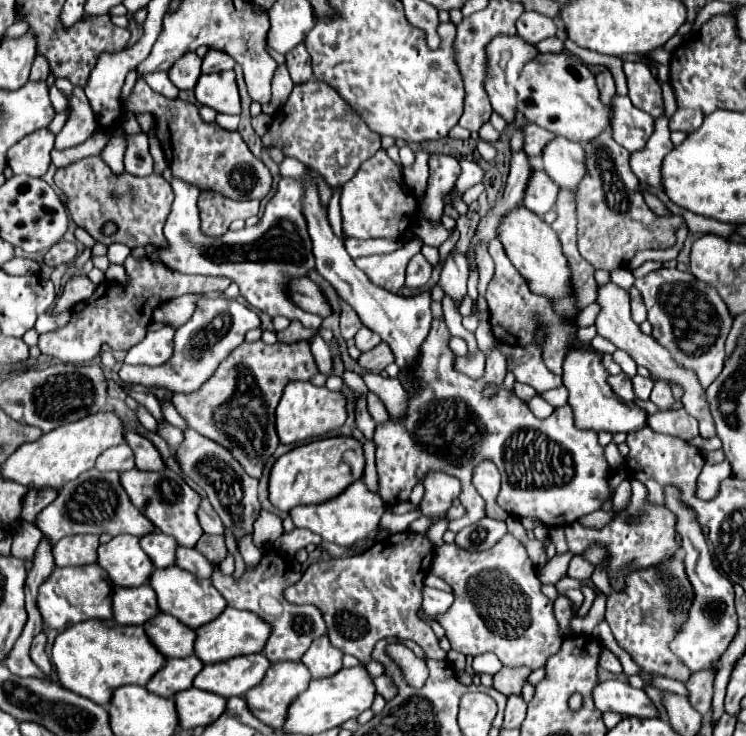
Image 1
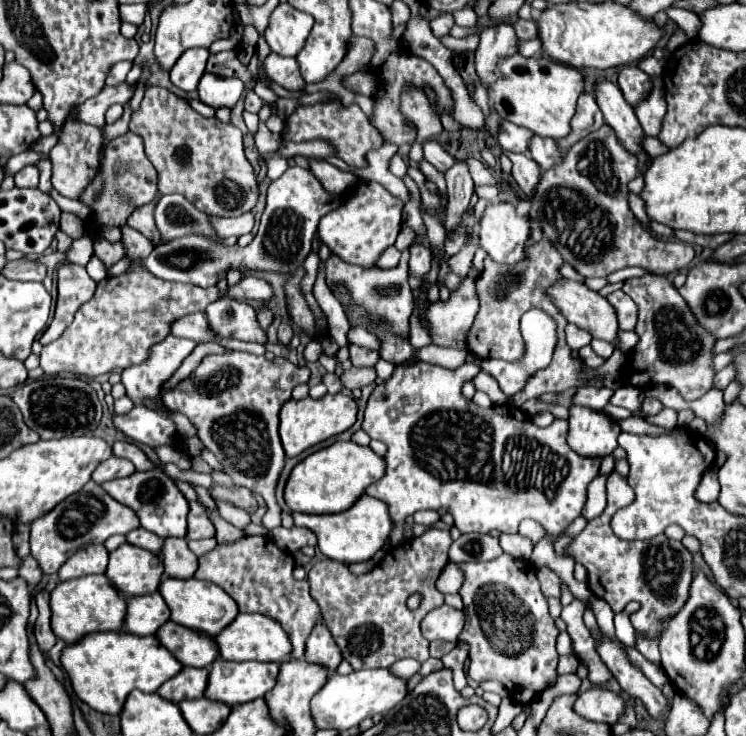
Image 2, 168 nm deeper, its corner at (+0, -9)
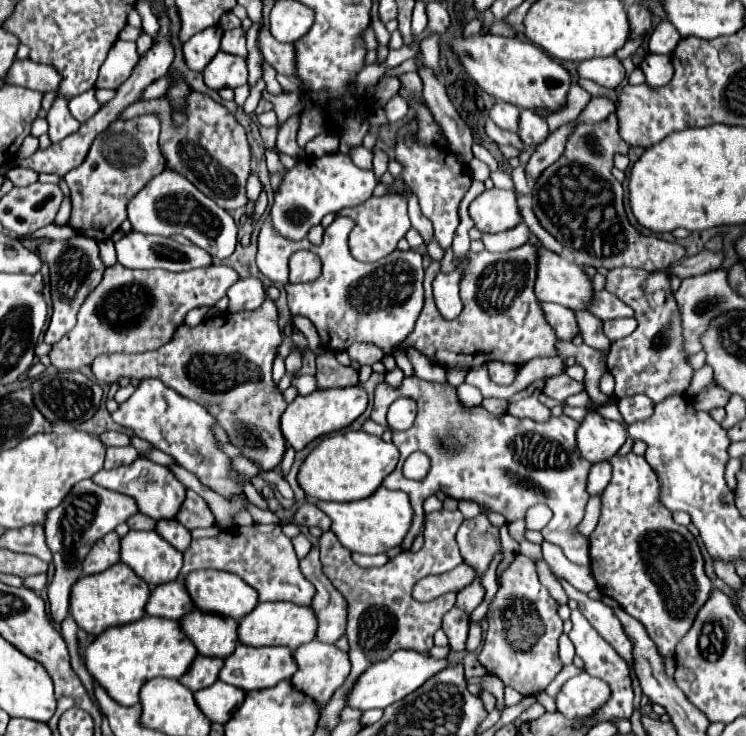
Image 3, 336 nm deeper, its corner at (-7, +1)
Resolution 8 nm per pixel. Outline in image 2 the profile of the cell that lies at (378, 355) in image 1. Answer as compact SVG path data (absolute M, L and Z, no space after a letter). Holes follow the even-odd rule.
M351 368L347 372L341 374L341 382L345 388L349 390L355 390L355 388L363 388L367 384L373 384L377 378L375 374L375 368Z

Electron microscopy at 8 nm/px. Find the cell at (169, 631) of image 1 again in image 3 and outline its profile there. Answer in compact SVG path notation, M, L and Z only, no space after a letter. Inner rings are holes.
M192 610L180 618L180 628L202 656L228 658L238 642L234 618Z

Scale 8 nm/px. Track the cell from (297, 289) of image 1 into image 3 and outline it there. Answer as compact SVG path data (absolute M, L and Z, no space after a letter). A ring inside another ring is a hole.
M114 264L114 268L104 272L102 282L96 286L96 290L84 300L80 312L78 312L78 324L62 336L50 350L50 362L52 366L60 370L80 370L82 366L90 366L96 356L100 354L140 354L158 350L160 346L168 344L172 340L174 332L180 324L184 324L184 316L200 306L214 306L220 298L226 296L228 288L240 280L238 272L224 264L212 264L212 268L196 268L190 272L164 272L164 270L126 270L120 264Z

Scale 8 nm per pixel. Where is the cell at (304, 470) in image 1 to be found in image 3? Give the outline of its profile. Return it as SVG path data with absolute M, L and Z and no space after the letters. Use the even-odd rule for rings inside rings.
M350 430L322 440L306 456L296 480L312 500L354 502L368 498L382 484L382 480L396 468L398 456L398 448L392 442L384 442L382 438L366 434L364 430Z

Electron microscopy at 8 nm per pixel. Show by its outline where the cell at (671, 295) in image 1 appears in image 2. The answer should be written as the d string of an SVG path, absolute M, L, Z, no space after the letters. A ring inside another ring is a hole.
M645 274L641 278L629 278L621 288L637 304L635 332L639 342L629 352L621 370L621 382L625 386L645 388L649 384L667 384L679 390L685 400L697 400L711 390L713 368L711 348L715 338L695 322L687 302L667 276Z

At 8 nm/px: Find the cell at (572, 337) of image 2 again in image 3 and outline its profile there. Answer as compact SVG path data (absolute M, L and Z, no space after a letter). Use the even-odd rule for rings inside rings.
M542 304L544 314L548 314L548 322L552 322L552 328L556 328L556 334L564 342L572 342L580 334L580 326L576 322L576 314L564 306L558 304Z

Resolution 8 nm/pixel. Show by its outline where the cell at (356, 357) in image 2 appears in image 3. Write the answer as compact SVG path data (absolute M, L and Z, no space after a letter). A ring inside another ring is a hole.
M358 342L358 344L352 344L348 348L348 354L352 360L358 360L360 364L366 364L366 366L372 366L374 362L380 362L384 352L382 348L378 348L376 344L370 344L370 342Z

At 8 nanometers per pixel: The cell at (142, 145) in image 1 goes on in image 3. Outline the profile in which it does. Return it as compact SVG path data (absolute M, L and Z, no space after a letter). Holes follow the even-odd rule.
M146 114L132 120L116 120L108 130L96 136L84 164L64 176L72 198L70 226L76 232L100 242L110 238L120 228L120 224L126 220L126 208L132 196L136 196L144 184L158 176L166 166L158 148L158 134L160 122L156 116ZM132 144L136 144L140 150L136 162L132 162L134 152L128 152L132 150Z

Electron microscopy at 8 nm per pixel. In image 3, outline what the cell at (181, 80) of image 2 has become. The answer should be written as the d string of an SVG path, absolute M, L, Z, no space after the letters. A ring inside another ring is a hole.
M220 26L206 28L204 32L190 38L182 48L186 66L194 72L202 72L208 66L208 62L216 56L216 52L220 50L220 38L222 38Z

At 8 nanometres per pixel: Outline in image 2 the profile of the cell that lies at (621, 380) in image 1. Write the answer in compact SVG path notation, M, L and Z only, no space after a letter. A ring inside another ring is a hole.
M583 386L581 390L575 392L571 404L573 406L587 406L587 408L593 408L593 410L603 410L603 406L609 404L611 394L613 394L613 390L609 390L609 388Z

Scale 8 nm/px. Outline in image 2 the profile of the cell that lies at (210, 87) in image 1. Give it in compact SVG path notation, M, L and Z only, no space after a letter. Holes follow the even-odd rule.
M205 72L201 82L199 82L199 98L201 102L213 106L213 108L233 108L237 104L237 100L243 94L243 82L237 78L221 78L215 74Z

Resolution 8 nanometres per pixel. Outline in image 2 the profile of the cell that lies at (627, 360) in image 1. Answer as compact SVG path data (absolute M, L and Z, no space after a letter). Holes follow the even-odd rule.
M590 345L582 347L579 350L579 355L590 368L598 368L605 362L605 359L595 354Z

